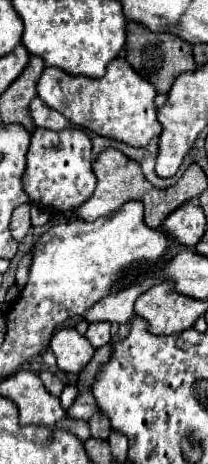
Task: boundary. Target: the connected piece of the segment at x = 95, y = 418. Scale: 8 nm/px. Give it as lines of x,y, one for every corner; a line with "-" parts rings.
100,410
92,414
92,418
88,420
88,426
90,426
90,434
98,436
98,438
108,438
108,434
112,432
108,416
104,412
100,412

